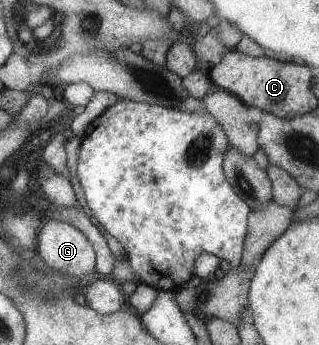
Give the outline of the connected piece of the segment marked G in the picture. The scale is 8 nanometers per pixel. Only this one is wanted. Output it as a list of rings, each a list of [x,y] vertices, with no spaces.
[[[44,221],[34,248],[49,270],[70,277],[89,275],[95,268],[92,244],[80,230],[67,223]]]

